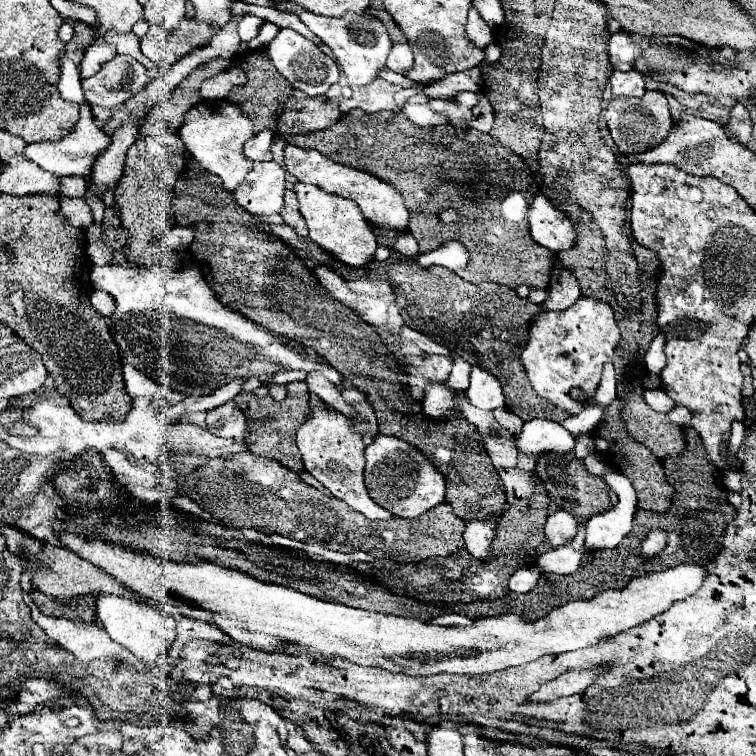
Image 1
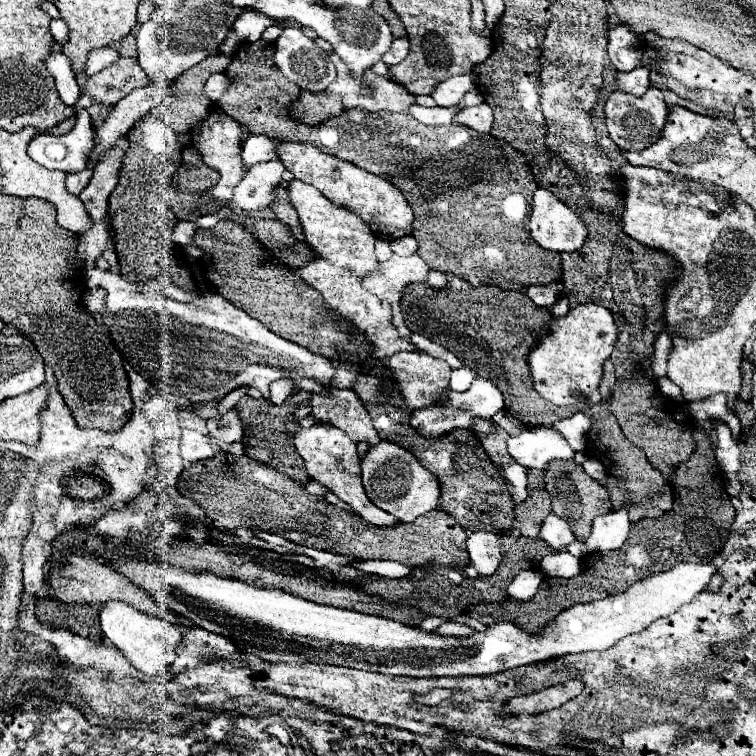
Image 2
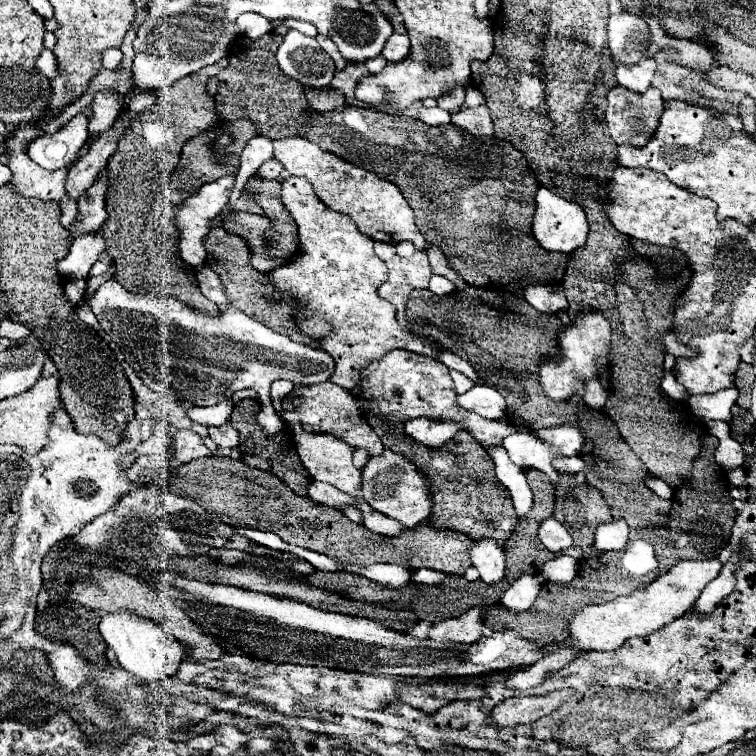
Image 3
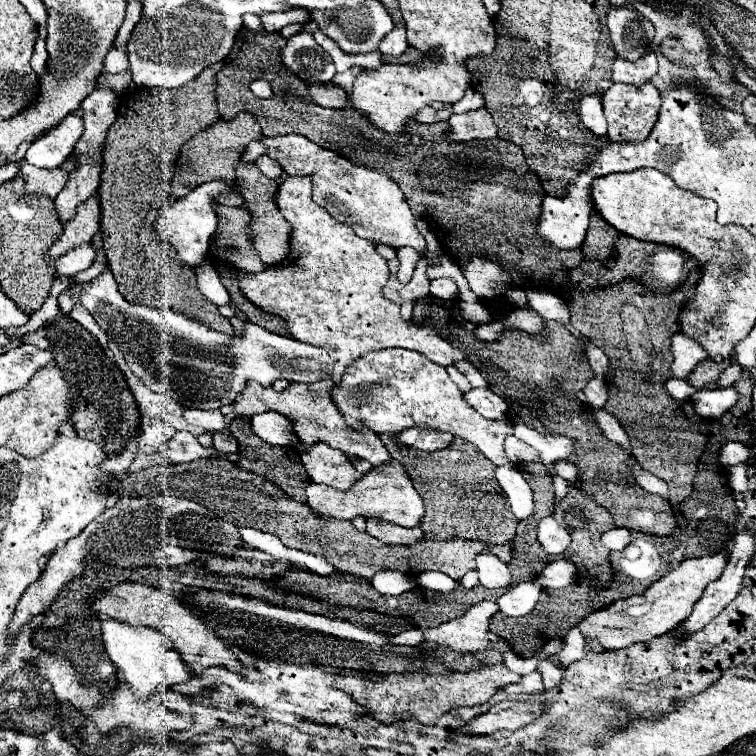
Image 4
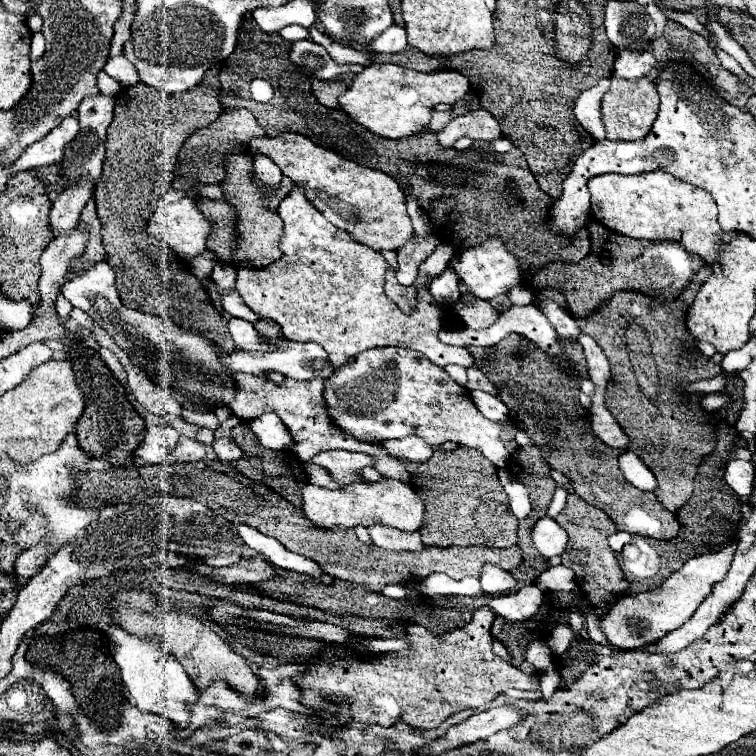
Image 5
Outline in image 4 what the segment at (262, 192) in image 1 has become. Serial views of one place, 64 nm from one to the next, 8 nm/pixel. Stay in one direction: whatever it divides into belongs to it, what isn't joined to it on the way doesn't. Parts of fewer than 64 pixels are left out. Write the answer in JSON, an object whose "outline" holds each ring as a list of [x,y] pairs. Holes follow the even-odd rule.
{"outline":[[[260,156],[260,158],[256,160],[256,166],[260,168],[262,174],[271,180],[281,177],[282,168],[280,168],[280,164],[276,164],[276,160],[270,160],[268,156]]]}

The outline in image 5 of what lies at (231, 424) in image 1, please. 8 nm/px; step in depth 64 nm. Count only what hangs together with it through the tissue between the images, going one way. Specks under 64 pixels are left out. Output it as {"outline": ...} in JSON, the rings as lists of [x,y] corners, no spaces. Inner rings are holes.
{"outline":[[[220,438],[220,440],[214,440],[212,446],[214,446],[214,452],[218,454],[220,462],[234,462],[234,460],[242,458],[242,450],[234,444],[234,440]]]}

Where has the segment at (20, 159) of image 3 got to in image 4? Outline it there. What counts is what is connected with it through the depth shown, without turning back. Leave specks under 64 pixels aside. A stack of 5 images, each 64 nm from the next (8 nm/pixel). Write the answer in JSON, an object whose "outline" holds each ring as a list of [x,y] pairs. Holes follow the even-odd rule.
{"outline":[[[28,164],[20,168],[20,176],[24,176],[28,192],[44,192],[50,198],[56,198],[68,180],[68,172],[64,170],[40,170]]]}

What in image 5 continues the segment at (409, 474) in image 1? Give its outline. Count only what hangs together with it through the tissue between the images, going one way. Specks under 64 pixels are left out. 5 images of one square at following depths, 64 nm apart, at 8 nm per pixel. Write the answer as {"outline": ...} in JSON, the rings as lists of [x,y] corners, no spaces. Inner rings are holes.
{"outline":[[[382,480],[376,484],[350,484],[344,490],[326,490],[314,484],[302,488],[302,512],[316,528],[340,528],[340,530],[354,530],[356,526],[390,526],[402,532],[416,532],[424,526],[424,502],[412,490],[410,484],[398,480]]]}

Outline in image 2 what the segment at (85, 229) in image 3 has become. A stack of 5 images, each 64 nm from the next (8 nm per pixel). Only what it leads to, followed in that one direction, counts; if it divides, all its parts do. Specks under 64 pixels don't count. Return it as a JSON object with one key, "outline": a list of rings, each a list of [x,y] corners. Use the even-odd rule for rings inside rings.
{"outline":[[[120,140],[120,144],[116,144],[116,148],[112,152],[108,152],[108,156],[104,158],[104,164],[96,164],[96,174],[92,176],[90,184],[84,188],[84,192],[80,192],[80,200],[90,216],[90,220],[96,222],[104,222],[106,214],[108,214],[108,196],[112,192],[112,188],[116,186],[116,172],[120,170],[120,152],[124,152],[126,144],[124,140]]]}

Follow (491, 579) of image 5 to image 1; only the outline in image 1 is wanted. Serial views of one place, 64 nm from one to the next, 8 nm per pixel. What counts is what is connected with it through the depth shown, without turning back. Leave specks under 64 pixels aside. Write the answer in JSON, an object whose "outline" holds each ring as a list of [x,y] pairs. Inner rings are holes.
{"outline":[[[468,522],[466,524],[466,530],[464,530],[466,550],[476,560],[486,562],[492,540],[494,540],[494,524],[484,524],[484,522]]]}

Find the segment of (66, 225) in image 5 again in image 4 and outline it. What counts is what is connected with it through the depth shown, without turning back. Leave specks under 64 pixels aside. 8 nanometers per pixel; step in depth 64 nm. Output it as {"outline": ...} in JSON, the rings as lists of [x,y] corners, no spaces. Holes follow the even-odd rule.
{"outline":[[[84,166],[70,172],[70,178],[62,192],[54,198],[54,206],[58,212],[58,220],[62,224],[70,222],[76,216],[76,208],[88,200],[98,188],[100,180],[100,166]]]}

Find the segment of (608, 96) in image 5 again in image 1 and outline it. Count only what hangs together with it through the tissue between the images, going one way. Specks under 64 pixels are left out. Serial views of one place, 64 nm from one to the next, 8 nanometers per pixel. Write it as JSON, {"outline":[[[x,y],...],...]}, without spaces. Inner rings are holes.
{"outline":[[[648,90],[642,98],[620,96],[620,98],[610,100],[608,108],[604,110],[604,120],[610,130],[612,140],[616,142],[622,154],[638,154],[638,152],[646,152],[654,148],[668,136],[672,128],[672,118],[670,118],[666,96],[658,90]]]}

